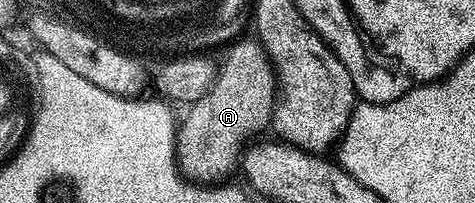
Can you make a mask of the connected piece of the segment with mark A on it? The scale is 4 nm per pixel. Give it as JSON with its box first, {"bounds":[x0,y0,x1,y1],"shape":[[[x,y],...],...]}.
{"bounds":[178,39,278,183],"shape":[[[240,39],[231,46],[232,49],[224,57],[224,62],[219,62],[216,80],[212,82],[212,88],[202,99],[193,101],[187,106],[188,113],[178,125],[178,161],[183,170],[198,183],[214,183],[224,179],[232,168],[237,168],[245,148],[246,140],[253,138],[272,124],[272,115],[276,111],[278,100],[278,69],[273,58],[259,40],[244,41]]]}

